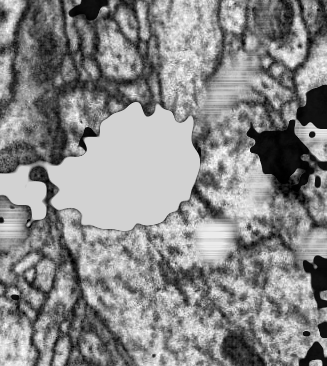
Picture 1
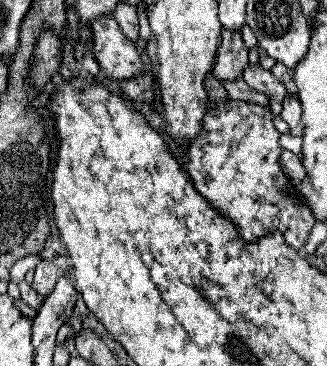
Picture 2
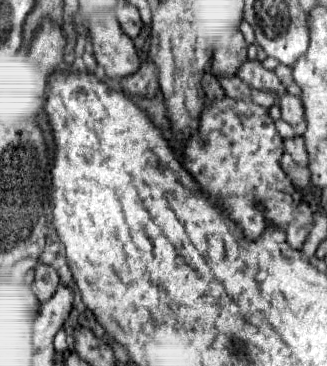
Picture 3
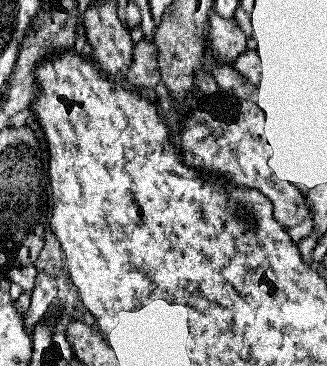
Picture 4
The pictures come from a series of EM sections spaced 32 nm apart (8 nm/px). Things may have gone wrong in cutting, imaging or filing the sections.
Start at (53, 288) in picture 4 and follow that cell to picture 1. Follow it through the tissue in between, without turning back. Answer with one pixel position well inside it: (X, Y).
(45, 273)

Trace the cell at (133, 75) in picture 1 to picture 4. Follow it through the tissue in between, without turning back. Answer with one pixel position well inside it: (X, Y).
(113, 50)

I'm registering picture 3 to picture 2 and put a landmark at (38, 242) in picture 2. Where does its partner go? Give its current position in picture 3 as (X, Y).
(38, 242)

